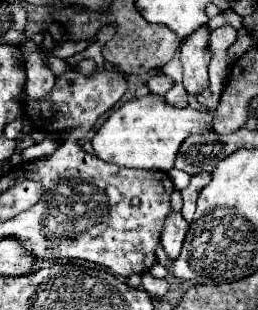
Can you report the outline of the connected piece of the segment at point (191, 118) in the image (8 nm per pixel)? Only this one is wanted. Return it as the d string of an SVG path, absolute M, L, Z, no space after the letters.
M145 95L139 99L131 99L123 103L95 133L93 149L99 159L107 163L115 163L121 167L137 167L137 169L157 169L169 171L175 163L175 155L181 143L193 133L207 133L213 131L213 111L215 105L201 113L191 107L177 109L167 105L159 95Z

